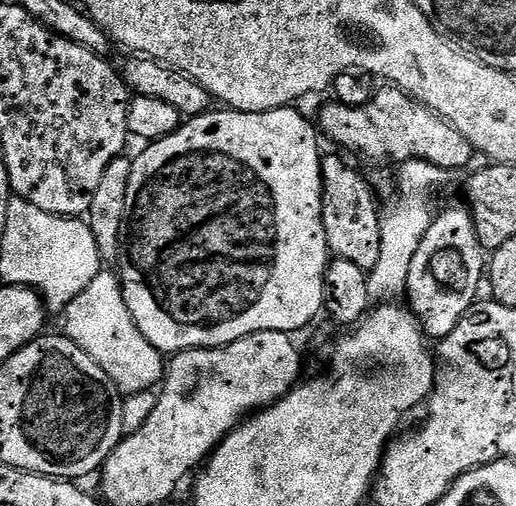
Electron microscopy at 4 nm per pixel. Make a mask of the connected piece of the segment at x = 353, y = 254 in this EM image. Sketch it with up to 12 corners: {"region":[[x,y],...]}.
{"region":[[322,157],[321,219],[333,258],[373,270],[381,213],[368,180]]}

